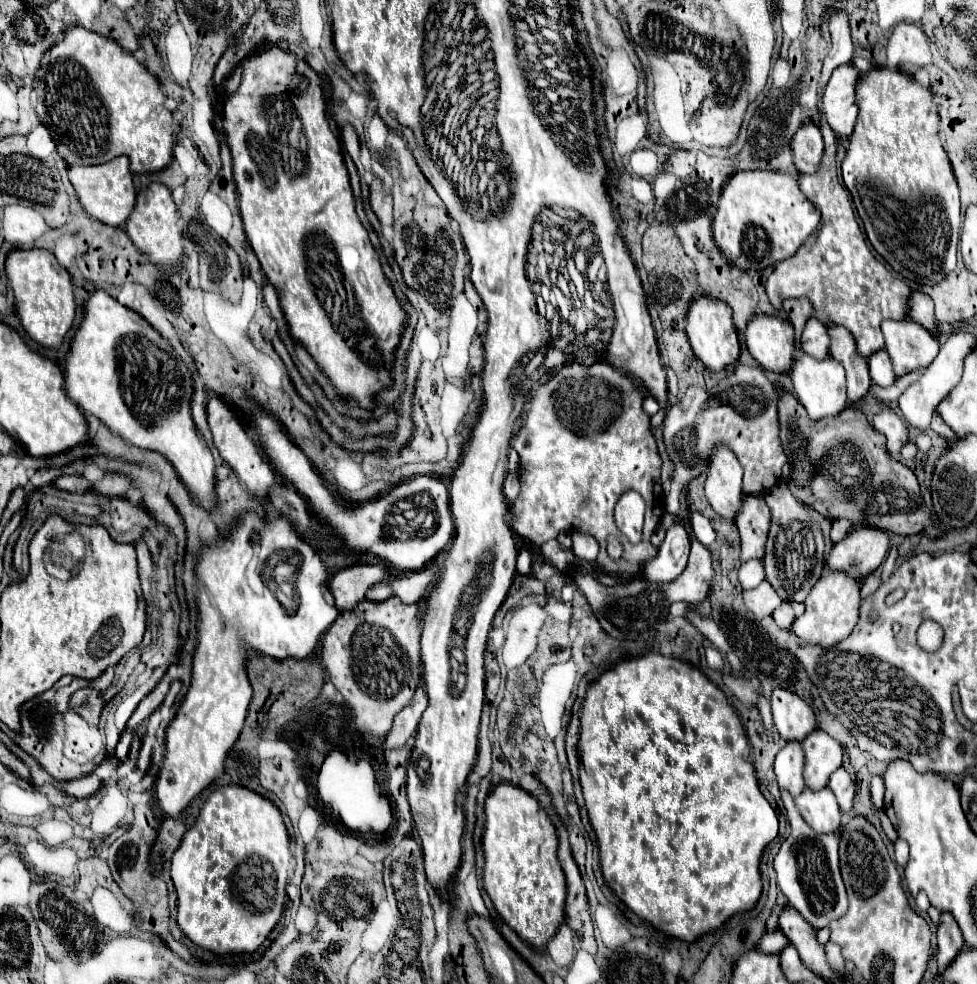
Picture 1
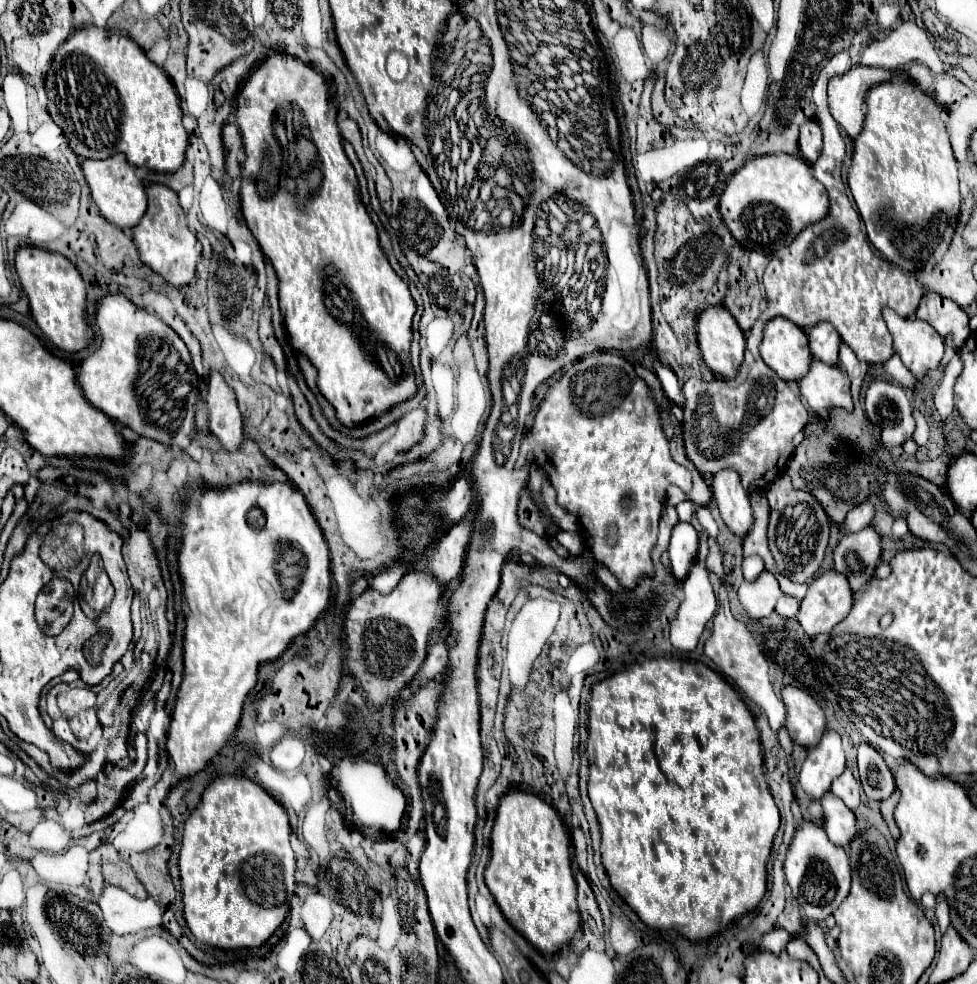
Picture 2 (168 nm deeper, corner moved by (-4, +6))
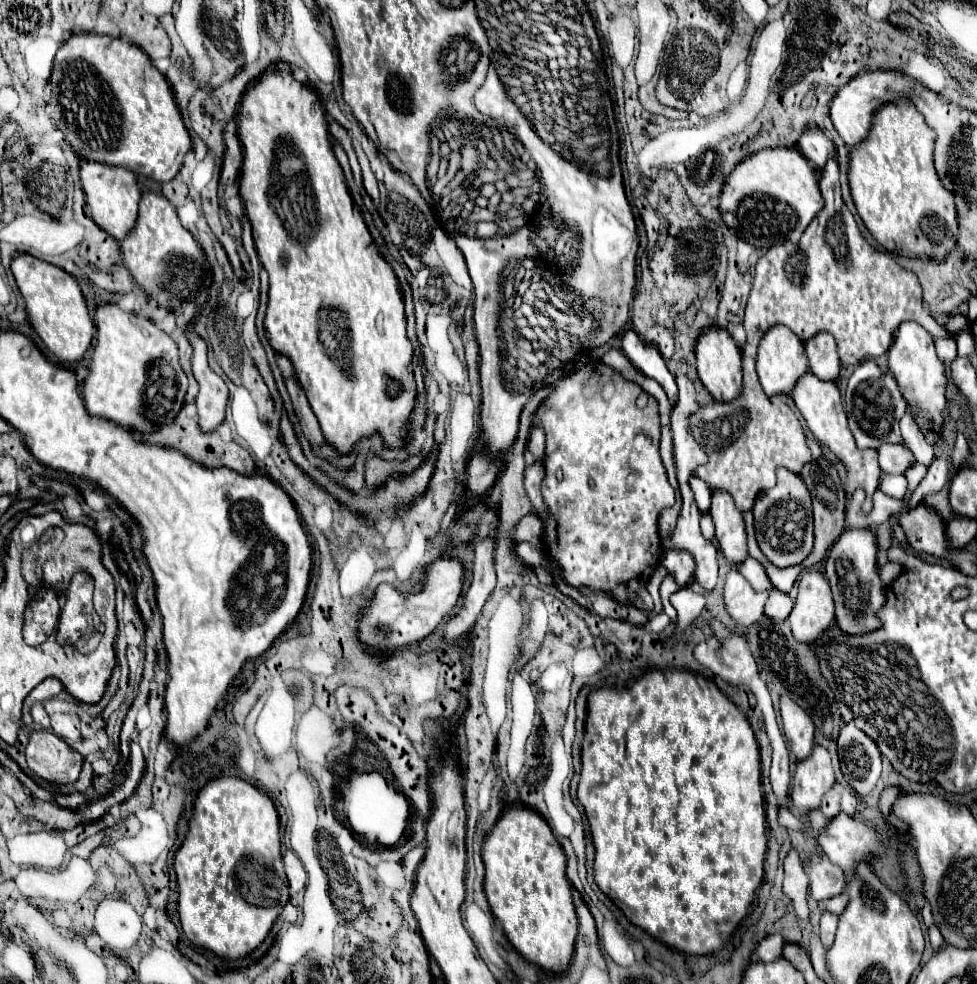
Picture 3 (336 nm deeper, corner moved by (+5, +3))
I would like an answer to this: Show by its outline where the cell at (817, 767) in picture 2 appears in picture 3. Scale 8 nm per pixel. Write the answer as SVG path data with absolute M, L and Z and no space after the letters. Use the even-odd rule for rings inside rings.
M815 746L811 756L797 762L793 786L791 786L791 802L797 812L807 812L819 808L821 796L835 784L835 774L831 766L831 756L827 748Z

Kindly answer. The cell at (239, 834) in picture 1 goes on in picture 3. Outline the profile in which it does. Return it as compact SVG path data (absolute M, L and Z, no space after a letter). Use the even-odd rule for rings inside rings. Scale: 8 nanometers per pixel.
M223 776L211 780L197 792L189 830L173 864L179 886L177 910L187 940L221 958L235 960L251 954L265 940L275 918L281 914L281 908L289 902L289 882L281 858L277 808L265 792L259 792L253 784L241 778Z

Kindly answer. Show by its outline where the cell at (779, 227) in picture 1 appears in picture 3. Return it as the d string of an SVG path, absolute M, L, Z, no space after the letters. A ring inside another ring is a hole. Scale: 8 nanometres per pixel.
M767 148L745 158L729 174L719 198L723 222L737 238L757 248L771 248L787 240L799 242L821 208L823 198L817 186L815 168L797 148Z

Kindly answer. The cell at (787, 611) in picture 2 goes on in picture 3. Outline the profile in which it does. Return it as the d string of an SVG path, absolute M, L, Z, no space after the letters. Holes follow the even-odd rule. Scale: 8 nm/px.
M773 590L769 594L769 600L765 604L765 616L775 620L787 620L787 616L793 610L793 598L789 594L783 594L779 590Z

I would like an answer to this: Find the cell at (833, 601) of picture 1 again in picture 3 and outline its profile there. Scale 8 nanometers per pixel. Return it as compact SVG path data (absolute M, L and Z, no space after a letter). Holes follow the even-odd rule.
M807 572L799 582L799 594L789 614L793 636L799 642L813 642L835 624L835 604L823 572Z

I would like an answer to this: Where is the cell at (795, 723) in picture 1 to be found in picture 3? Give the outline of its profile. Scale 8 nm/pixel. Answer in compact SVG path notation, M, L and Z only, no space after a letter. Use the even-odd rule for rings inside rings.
M781 696L781 720L783 720L783 734L789 744L789 750L797 760L803 760L813 750L813 732L815 726L807 712L797 706L789 696Z

